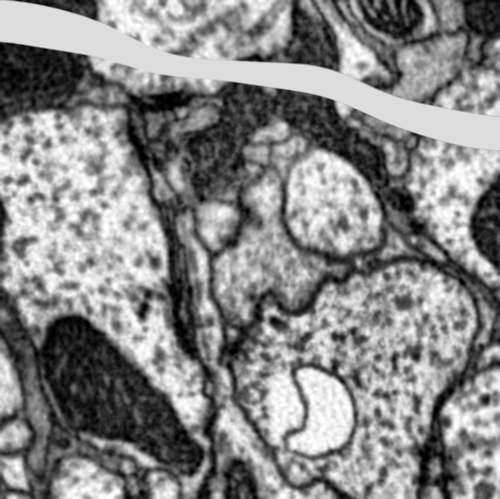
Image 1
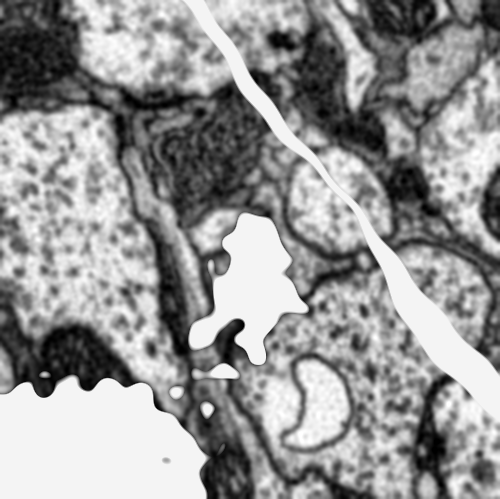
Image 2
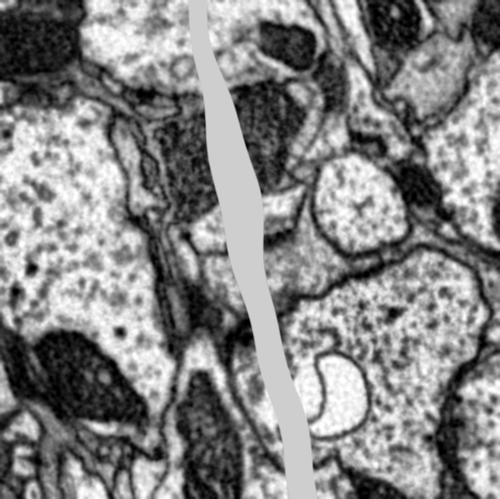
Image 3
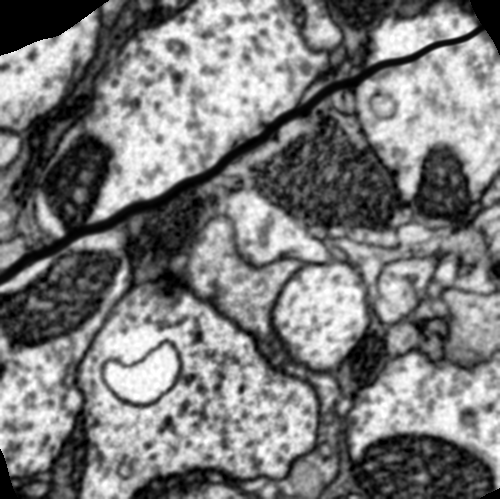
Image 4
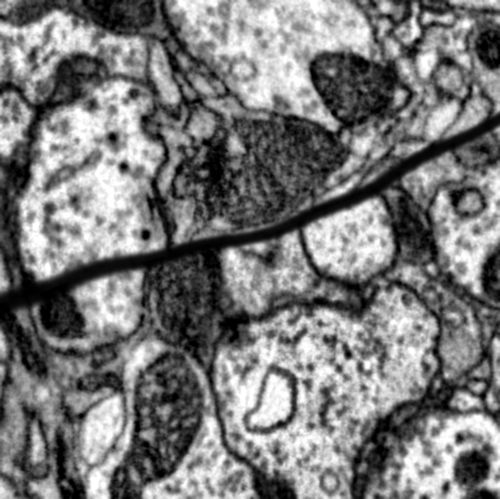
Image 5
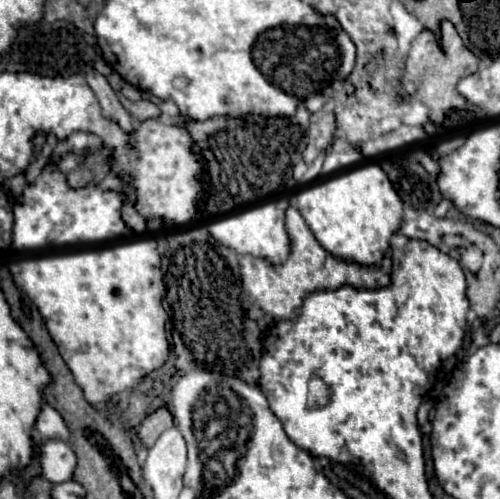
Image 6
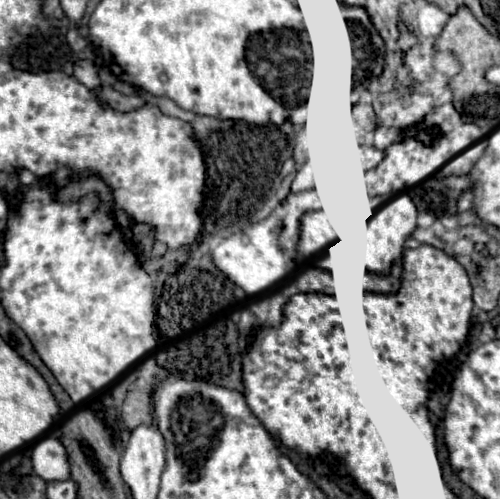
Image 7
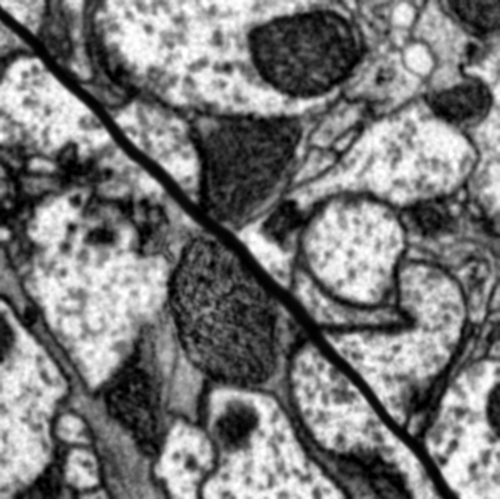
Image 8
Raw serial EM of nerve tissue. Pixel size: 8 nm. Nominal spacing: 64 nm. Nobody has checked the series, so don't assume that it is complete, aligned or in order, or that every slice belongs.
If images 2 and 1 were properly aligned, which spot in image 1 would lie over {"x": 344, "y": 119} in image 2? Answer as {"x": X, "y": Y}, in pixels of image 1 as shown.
{"x": 336, "y": 131}

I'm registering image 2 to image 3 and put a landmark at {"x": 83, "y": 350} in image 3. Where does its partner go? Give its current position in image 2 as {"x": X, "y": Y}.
{"x": 92, "y": 354}

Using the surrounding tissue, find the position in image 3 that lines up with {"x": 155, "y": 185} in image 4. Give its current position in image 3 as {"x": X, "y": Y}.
{"x": 120, "y": 311}

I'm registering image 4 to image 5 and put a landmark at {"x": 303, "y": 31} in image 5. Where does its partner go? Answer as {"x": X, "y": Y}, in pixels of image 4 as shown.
{"x": 452, "y": 121}

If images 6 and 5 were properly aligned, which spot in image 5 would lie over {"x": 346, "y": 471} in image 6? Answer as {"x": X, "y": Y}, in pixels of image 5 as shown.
{"x": 273, "y": 486}

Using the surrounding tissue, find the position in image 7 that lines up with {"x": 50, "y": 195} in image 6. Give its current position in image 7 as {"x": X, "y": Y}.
{"x": 44, "y": 185}

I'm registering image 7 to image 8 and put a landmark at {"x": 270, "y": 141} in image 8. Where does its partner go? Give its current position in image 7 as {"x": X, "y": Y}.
{"x": 265, "y": 151}

